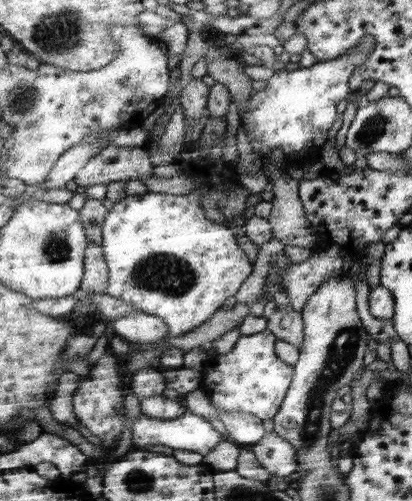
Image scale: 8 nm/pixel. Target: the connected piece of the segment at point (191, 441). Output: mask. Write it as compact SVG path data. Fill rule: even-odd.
M185 412L185 415L171 421L161 421L140 414L137 420L132 421L130 430L132 431L131 448L134 450L147 450L151 446L162 445L173 450L187 450L205 456L215 449L219 442L225 440L223 434L217 432L211 422L207 422L205 418L196 416L191 412Z

